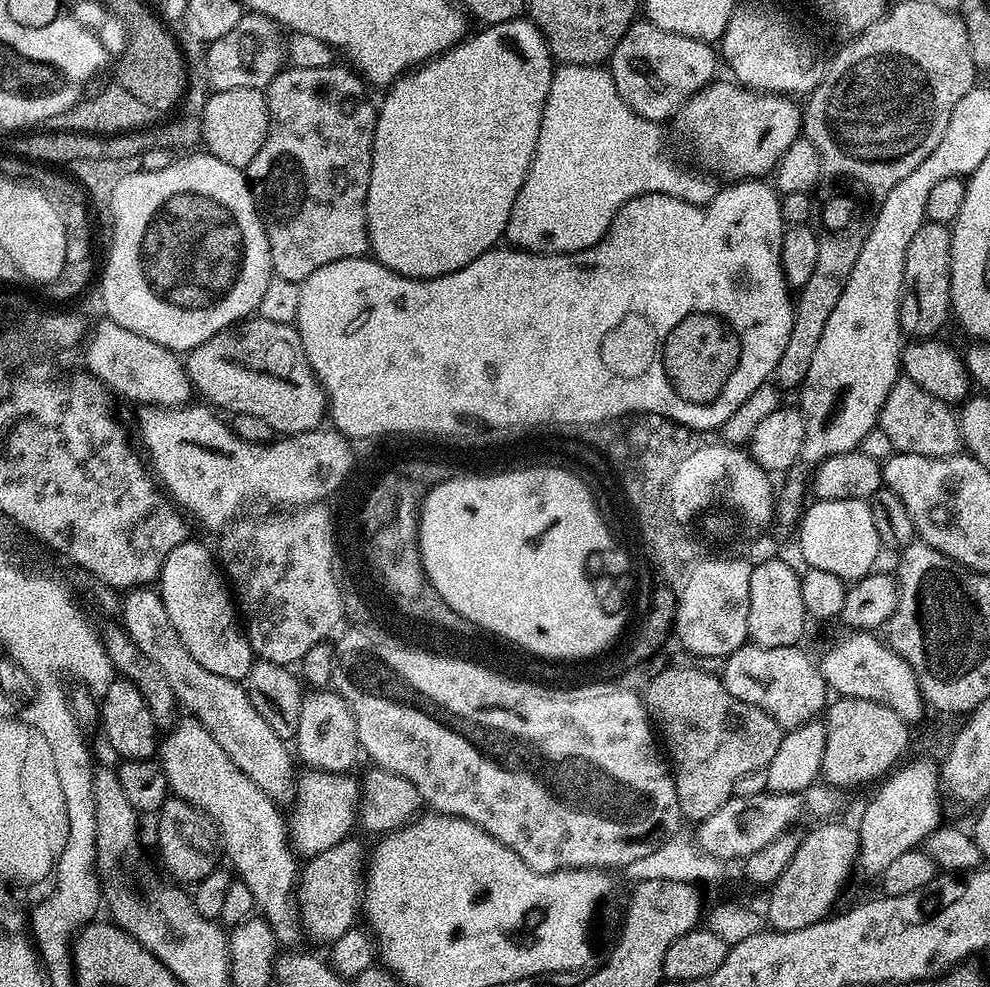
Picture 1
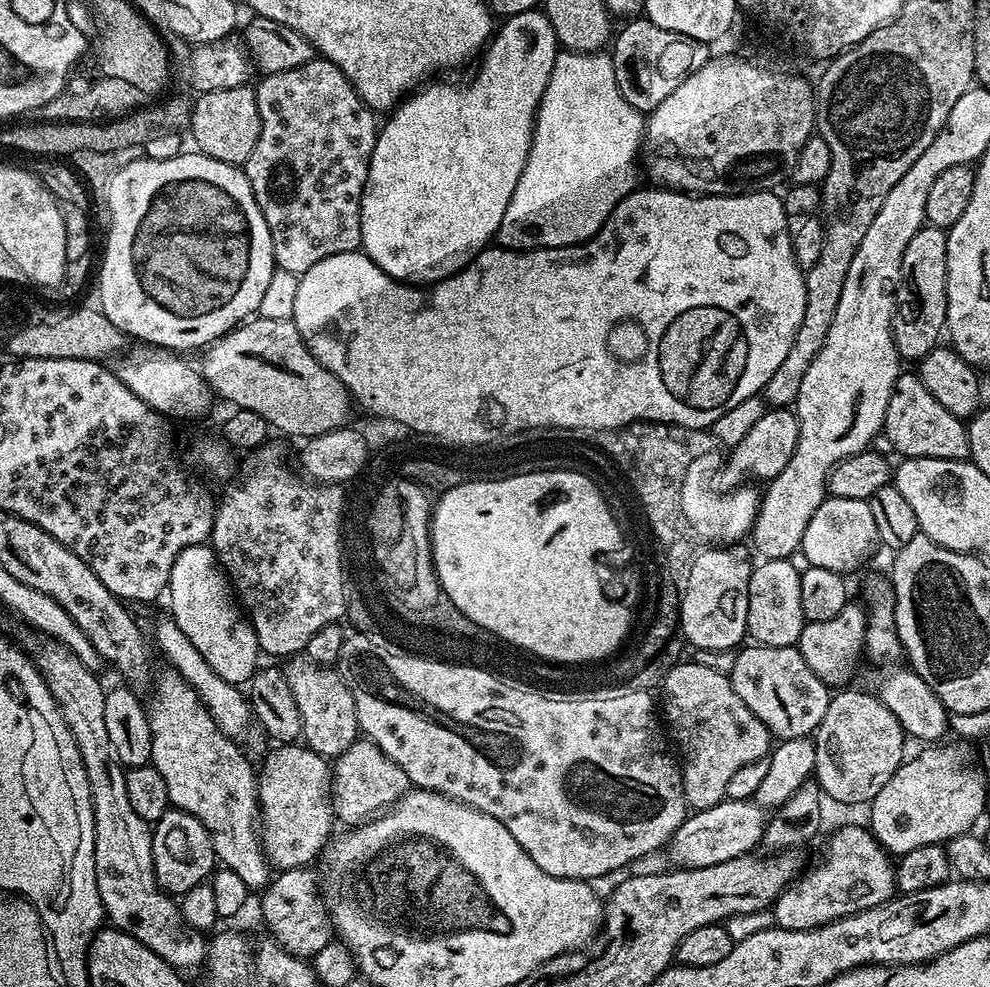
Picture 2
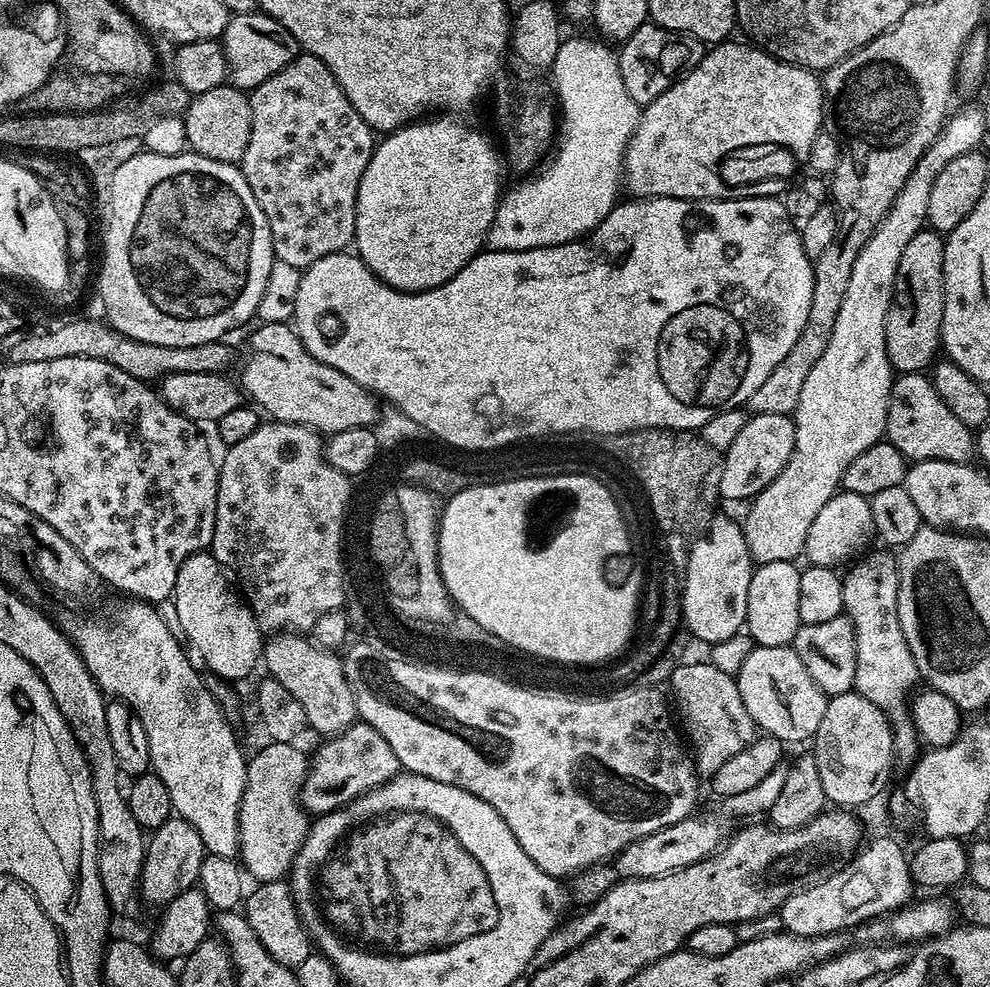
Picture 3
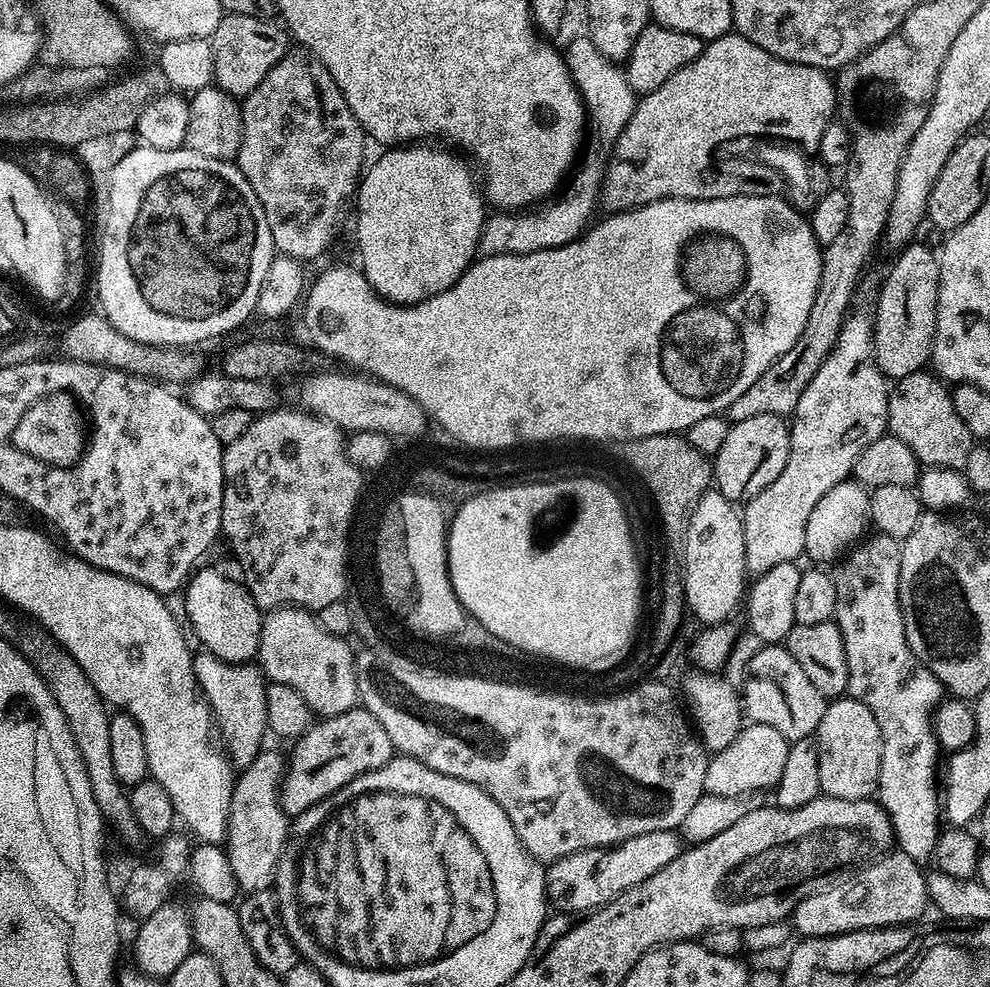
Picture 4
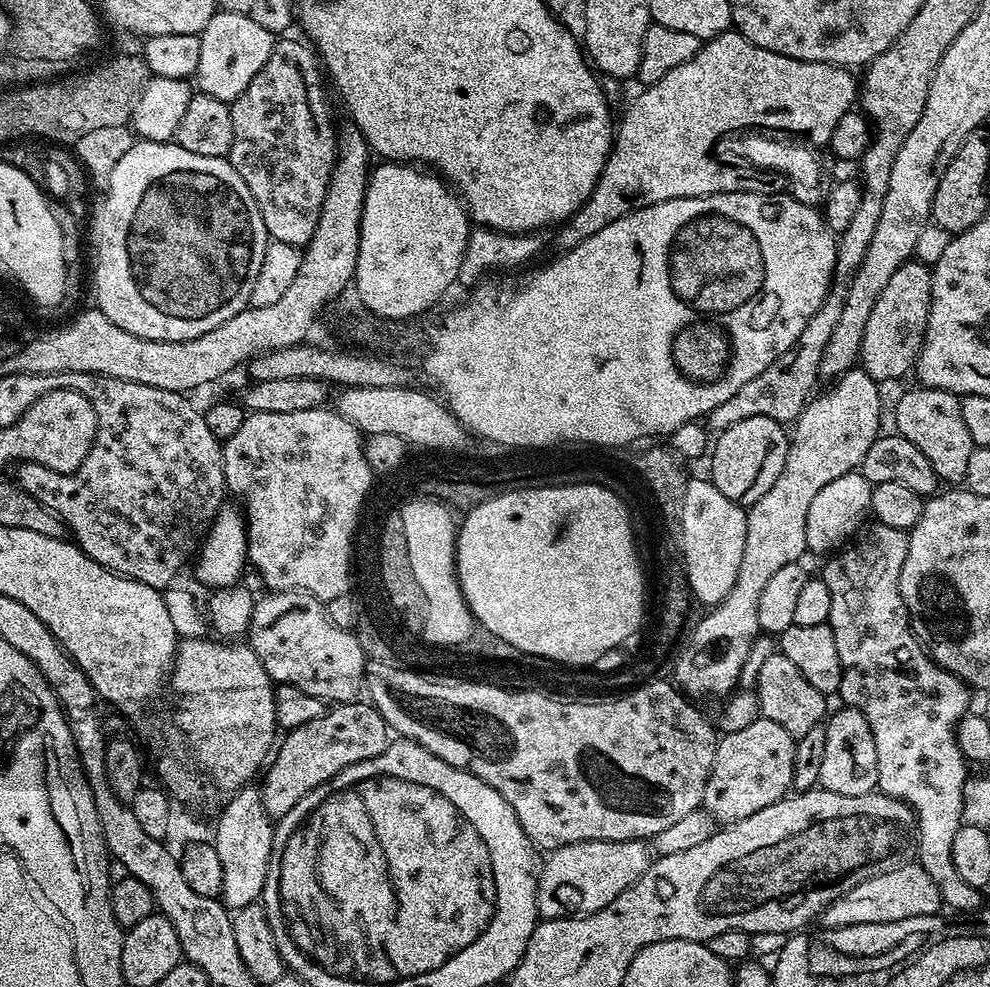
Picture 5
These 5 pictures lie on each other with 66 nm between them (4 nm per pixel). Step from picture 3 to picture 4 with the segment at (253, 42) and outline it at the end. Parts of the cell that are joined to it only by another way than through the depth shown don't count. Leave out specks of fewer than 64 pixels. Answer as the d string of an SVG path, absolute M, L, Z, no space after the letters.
M225 15L210 37L214 54L214 84L231 96L243 98L270 74L273 66L290 50L290 36L275 19L259 16Z

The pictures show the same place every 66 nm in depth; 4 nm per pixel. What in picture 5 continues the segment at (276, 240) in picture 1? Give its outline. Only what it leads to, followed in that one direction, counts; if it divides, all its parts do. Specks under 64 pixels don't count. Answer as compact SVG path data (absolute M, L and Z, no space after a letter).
M288 38L273 43L266 66L250 78L250 86L240 97L231 101L234 142L226 159L238 170L238 178L250 186L269 237L307 246L318 226L336 165L338 128L332 125L317 53L303 39L284 39Z

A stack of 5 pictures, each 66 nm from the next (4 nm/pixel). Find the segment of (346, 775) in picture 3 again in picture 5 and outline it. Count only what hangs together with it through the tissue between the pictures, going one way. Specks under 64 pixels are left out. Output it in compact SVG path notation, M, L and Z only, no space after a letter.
M349 702L329 707L322 718L314 718L314 722L306 722L283 733L284 741L282 736L263 773L262 795L269 817L285 816L303 796L310 794L310 790L322 786L334 778L334 774L346 770L346 766L354 766L366 758L382 754L390 742L388 723L371 702L360 703Z

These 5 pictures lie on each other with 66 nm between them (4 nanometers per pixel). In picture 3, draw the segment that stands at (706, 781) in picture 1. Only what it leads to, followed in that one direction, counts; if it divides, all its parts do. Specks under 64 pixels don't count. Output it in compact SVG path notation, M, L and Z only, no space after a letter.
M704 660L692 664L683 662L670 676L668 686L672 688L672 700L678 706L683 731L690 738L693 761L701 777L710 778L718 767L755 739L758 729L742 703L733 675Z

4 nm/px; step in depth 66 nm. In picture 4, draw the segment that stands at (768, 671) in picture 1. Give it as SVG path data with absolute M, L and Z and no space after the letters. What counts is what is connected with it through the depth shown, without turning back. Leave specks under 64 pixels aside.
M764 646L749 660L742 687L742 708L751 723L774 726L789 742L806 740L815 733L818 722L822 722L825 703L826 697L818 694L818 689L806 678L802 666L794 662L787 647Z

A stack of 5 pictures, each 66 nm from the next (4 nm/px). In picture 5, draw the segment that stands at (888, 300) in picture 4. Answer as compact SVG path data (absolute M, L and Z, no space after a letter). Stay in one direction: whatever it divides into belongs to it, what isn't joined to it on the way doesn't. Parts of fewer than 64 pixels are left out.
M919 259L908 260L886 282L874 310L870 310L870 319L866 321L866 334L862 334L859 367L870 378L878 382L900 380L911 373L916 366L916 359L922 350L928 321L928 304L932 300L932 268L919 264Z

